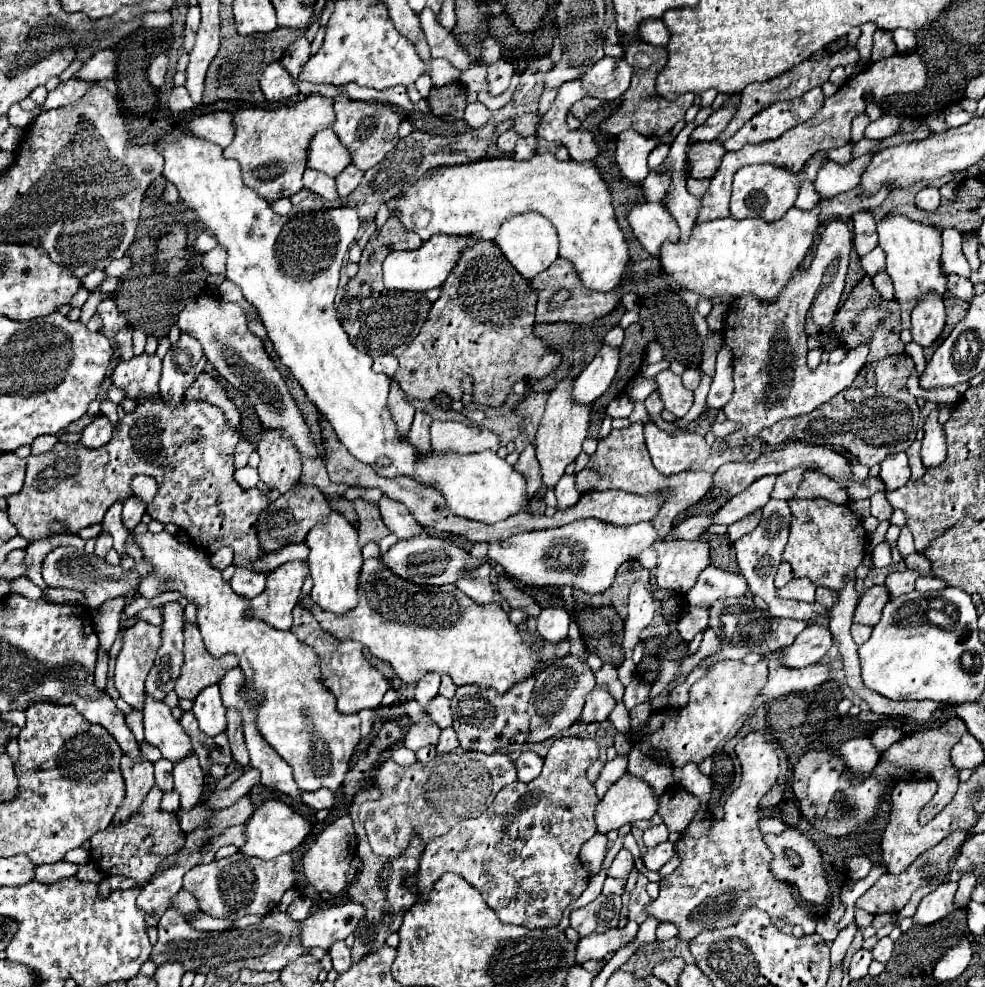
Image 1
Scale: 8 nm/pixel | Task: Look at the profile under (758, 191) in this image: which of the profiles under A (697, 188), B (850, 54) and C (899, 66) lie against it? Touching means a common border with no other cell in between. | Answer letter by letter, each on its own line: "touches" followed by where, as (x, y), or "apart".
A: apart
B: apart
C: touches (754, 164)

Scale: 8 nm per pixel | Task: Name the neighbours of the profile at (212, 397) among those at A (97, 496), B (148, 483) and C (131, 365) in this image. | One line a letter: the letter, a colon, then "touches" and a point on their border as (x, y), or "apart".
A: touches (216, 407)
B: apart
C: apart

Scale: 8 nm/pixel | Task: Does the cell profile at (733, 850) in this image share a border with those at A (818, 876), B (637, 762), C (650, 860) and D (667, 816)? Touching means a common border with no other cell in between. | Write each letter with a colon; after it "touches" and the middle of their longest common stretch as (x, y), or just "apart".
A: touches (769, 863)
B: touches (673, 777)
C: touches (674, 850)
D: touches (696, 797)

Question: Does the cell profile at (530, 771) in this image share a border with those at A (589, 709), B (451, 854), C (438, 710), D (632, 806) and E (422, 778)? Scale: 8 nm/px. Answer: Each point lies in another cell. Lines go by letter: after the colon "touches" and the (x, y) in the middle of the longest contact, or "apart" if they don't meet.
A: apart
B: touches (535, 777)
C: apart
D: apart
E: touches (515, 770)

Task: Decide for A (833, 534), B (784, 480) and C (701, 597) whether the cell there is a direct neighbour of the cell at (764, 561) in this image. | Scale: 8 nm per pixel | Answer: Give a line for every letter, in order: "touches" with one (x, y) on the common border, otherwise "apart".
A: touches (789, 530)
B: touches (779, 499)
C: touches (745, 579)

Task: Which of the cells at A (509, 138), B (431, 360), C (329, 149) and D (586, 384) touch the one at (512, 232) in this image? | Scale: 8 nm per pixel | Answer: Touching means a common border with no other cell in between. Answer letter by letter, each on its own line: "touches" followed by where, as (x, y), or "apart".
A: apart
B: touches (508, 261)
C: apart
D: apart

